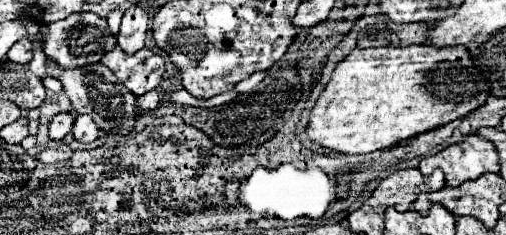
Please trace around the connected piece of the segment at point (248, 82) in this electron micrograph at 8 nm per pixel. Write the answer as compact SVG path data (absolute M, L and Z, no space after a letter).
M259 71L252 74L249 78L239 82L233 90L239 94L253 92L256 86L265 78L266 71Z

